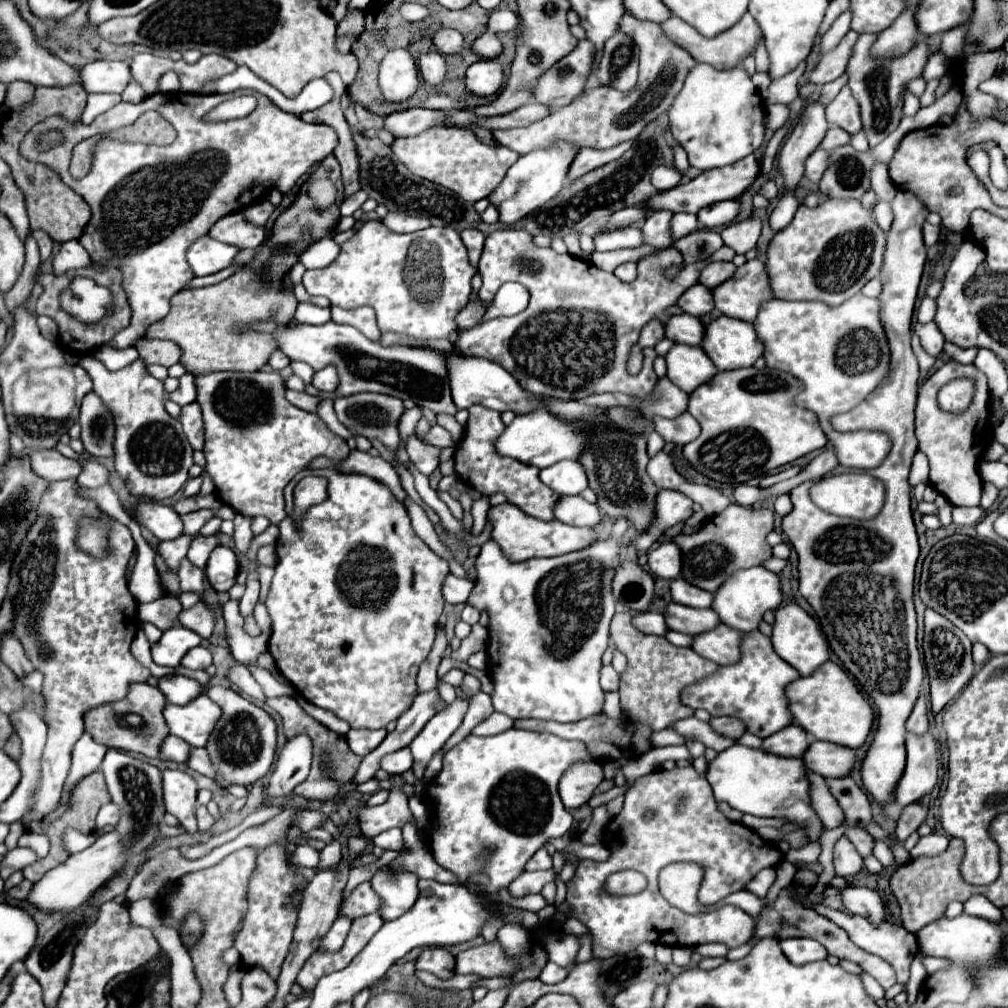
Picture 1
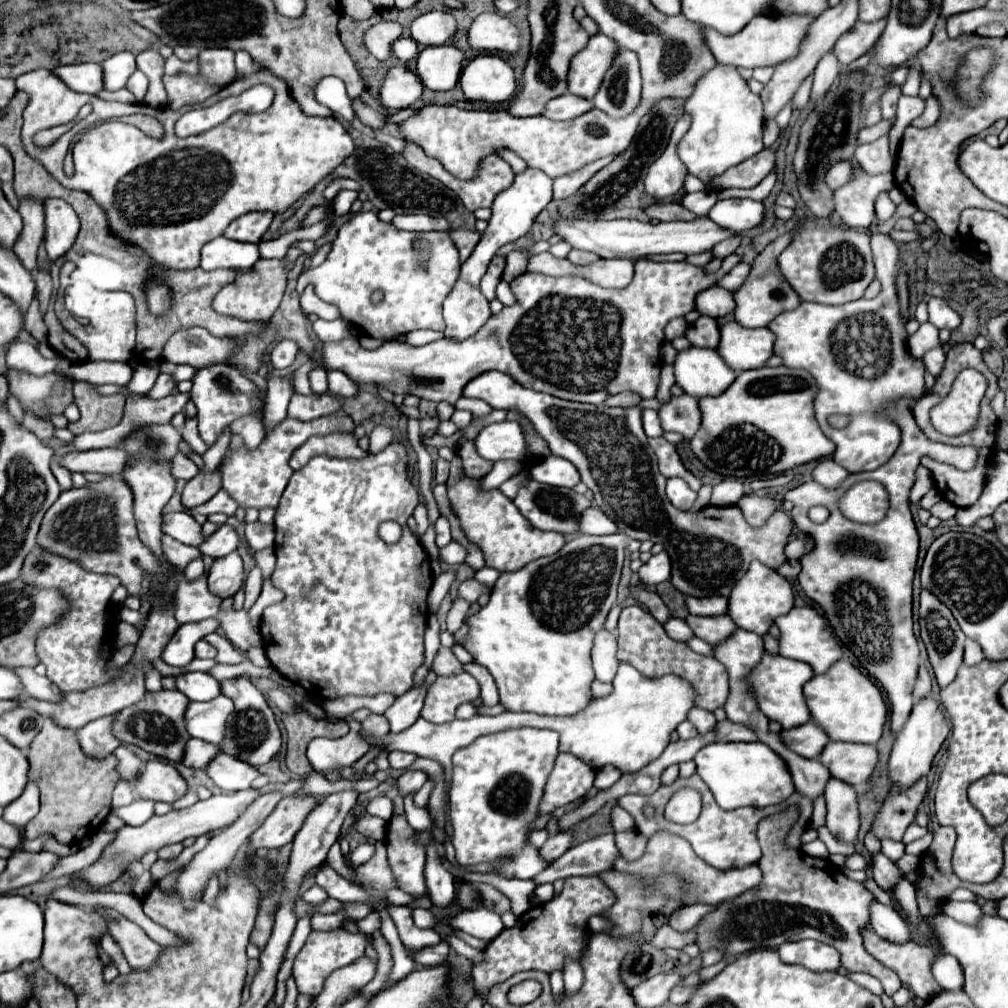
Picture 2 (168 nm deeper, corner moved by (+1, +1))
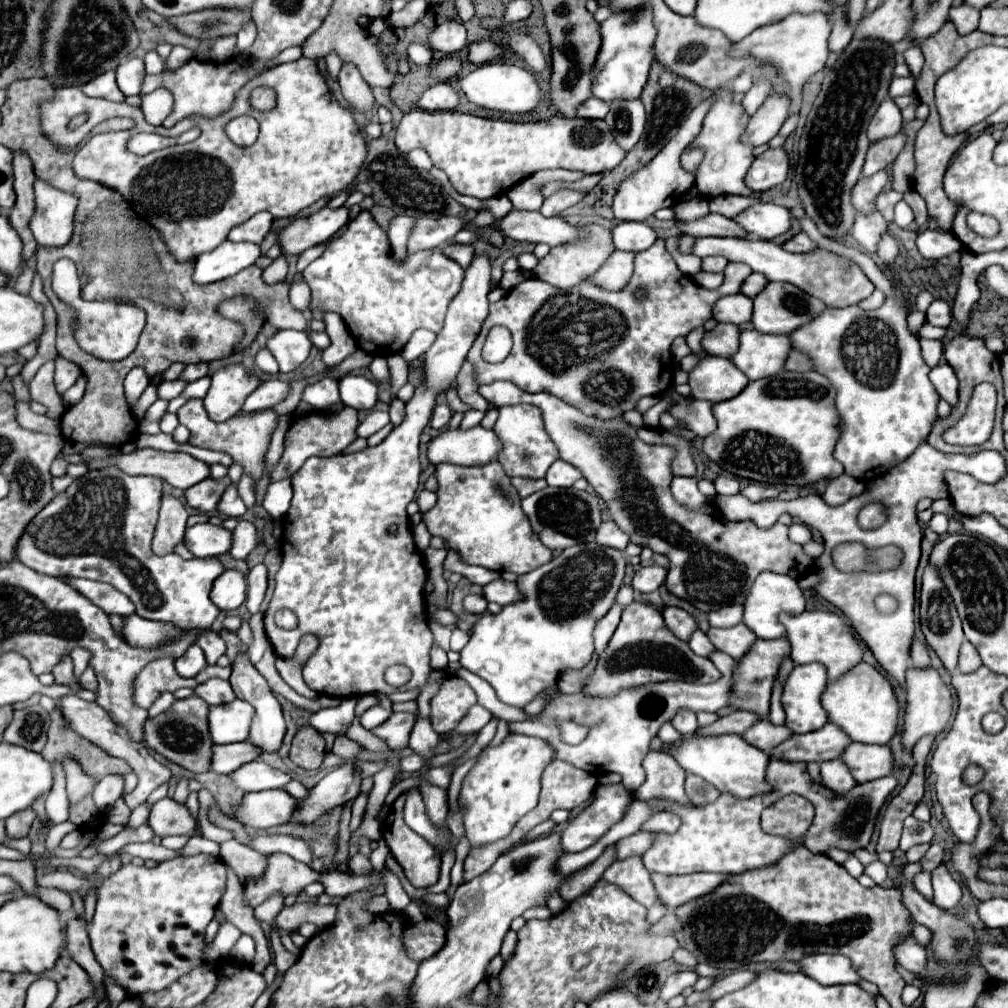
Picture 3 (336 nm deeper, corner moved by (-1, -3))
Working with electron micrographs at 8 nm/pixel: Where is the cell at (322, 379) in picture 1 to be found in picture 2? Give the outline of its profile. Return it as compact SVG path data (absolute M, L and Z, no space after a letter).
M328 370L328 392L340 398L348 398L358 392L358 386L348 376L344 376L344 372Z

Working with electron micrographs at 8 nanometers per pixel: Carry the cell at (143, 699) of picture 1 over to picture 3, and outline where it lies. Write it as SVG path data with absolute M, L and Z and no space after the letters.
M198 696L176 700L170 706L170 710L162 712L154 720L146 720L144 724L146 746L190 772L208 772L212 746L214 746L212 738L208 736L208 712L210 712L210 704L200 700Z

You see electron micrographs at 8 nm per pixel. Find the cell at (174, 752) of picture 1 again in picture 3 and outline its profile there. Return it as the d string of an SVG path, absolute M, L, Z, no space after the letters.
M236 742L236 744L224 744L216 746L212 754L212 770L218 774L232 774L242 764L248 764L260 756L260 748L256 748L250 742Z

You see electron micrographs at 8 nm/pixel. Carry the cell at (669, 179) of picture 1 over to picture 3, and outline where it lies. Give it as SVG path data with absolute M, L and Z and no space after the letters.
M708 98L700 106L696 106L692 110L692 114L688 116L688 120L680 126L678 134L658 152L658 156L654 156L644 168L640 168L638 172L634 172L628 180L624 180L620 184L618 194L614 196L614 204L612 204L616 220L620 220L620 222L630 222L630 220L642 222L642 220L650 218L656 210L670 208L670 206L676 206L678 202L682 202L682 196L694 184L694 178L692 178L692 174L688 174L688 172L682 170L682 166L680 166L680 154L700 134L702 122L704 122L708 110L712 108L712 104L714 104L714 100Z

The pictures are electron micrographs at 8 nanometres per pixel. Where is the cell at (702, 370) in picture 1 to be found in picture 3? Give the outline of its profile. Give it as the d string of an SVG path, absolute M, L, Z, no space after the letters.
M704 356L690 372L688 380L692 396L712 404L738 396L748 386L748 382L748 376L744 376L744 372L740 372L732 360L718 356Z

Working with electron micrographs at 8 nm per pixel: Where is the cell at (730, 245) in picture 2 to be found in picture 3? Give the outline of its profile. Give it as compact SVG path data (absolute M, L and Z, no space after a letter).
M710 256L702 260L702 270L704 272L722 272L726 268L728 260L724 260L722 256Z

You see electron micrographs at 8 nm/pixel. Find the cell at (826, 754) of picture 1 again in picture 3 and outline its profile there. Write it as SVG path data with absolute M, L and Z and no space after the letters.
M852 742L846 748L846 752L842 754L842 760L850 768L854 780L858 784L888 776L888 774L892 774L892 768L894 768L894 758L892 758L890 746Z

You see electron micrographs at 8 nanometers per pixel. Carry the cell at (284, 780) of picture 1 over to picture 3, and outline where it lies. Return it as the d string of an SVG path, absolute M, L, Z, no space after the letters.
M178 856L172 860L164 860L154 868L122 864L122 868L108 878L104 878L98 886L98 904L94 918L88 926L88 934L92 936L92 950L96 960L104 968L104 976L112 978L130 994L144 992L160 992L174 984L188 968L196 968L196 964L204 962L204 934L206 926L214 918L214 912L220 904L226 886L226 866L220 858L214 856Z

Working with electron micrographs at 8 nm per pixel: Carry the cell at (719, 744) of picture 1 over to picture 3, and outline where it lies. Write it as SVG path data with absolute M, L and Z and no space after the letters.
M760 720L742 736L752 746L756 746L764 752L770 752L772 748L776 748L776 744L782 744L788 736L792 736L792 732L788 726L774 726L770 720Z

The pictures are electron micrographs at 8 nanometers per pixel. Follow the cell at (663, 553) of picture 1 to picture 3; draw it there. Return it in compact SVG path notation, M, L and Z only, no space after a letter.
M642 566L634 574L632 588L642 592L642 594L648 594L648 592L658 590L664 584L664 580L666 580L666 568L662 568L662 566Z

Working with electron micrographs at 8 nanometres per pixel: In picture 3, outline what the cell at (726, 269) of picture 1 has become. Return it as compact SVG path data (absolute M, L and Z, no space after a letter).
M750 274L748 278L746 278L746 282L742 284L742 294L746 294L748 298L754 298L754 296L758 296L766 286L768 286L768 278L764 276L764 274Z

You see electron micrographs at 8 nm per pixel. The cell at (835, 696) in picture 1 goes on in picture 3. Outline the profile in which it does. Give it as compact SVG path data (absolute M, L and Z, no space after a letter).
M866 662L858 664L836 682L830 682L822 696L822 704L830 716L830 722L838 724L854 742L888 744L896 734L900 714L898 698L892 690L892 684Z

